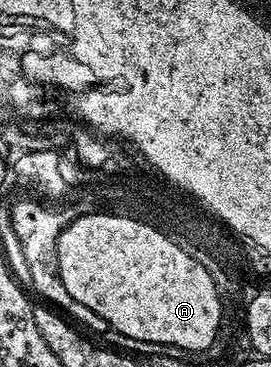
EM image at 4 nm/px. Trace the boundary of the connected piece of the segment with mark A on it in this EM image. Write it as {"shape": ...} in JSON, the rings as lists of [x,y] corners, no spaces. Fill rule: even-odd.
{"shape":[[[95,211],[87,215],[76,214],[74,221],[59,234],[55,262],[65,289],[69,289],[69,297],[73,297],[73,301],[81,301],[85,309],[93,309],[110,330],[125,333],[125,337],[177,345],[191,351],[207,347],[207,343],[211,343],[211,335],[215,335],[219,303],[215,303],[211,279],[207,279],[207,275],[203,275],[203,271],[199,271],[183,251],[175,251],[163,235],[155,235],[155,231],[147,231],[147,227],[131,223],[131,219],[111,219]]]}

